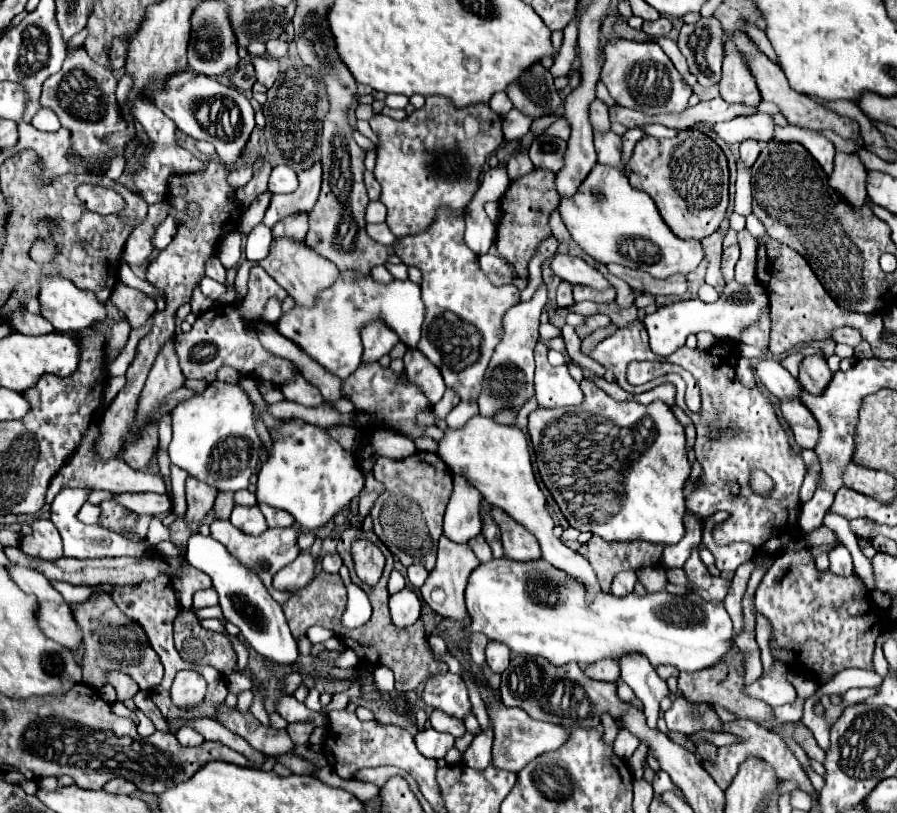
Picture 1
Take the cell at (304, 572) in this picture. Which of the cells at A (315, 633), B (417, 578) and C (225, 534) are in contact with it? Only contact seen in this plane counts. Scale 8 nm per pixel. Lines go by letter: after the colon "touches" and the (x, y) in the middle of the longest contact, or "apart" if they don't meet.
A: apart
B: apart
C: touches (286, 565)

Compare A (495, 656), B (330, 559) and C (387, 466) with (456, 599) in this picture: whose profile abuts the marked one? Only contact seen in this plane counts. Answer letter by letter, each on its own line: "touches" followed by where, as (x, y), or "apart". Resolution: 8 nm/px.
A: apart
B: apart
C: touches (436, 548)

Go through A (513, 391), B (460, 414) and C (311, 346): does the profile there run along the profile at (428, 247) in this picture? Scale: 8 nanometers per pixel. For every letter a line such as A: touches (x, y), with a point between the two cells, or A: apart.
A: touches (494, 348)
B: touches (467, 400)
C: touches (424, 317)

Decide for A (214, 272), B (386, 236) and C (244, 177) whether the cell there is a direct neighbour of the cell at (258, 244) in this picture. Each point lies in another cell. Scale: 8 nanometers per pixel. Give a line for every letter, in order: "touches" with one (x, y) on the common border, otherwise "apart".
A: apart
B: apart
C: apart

